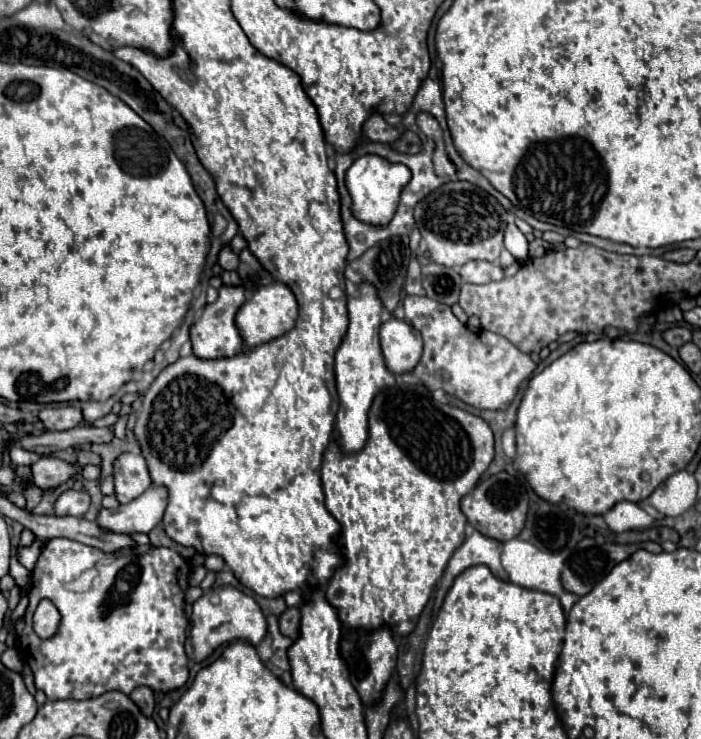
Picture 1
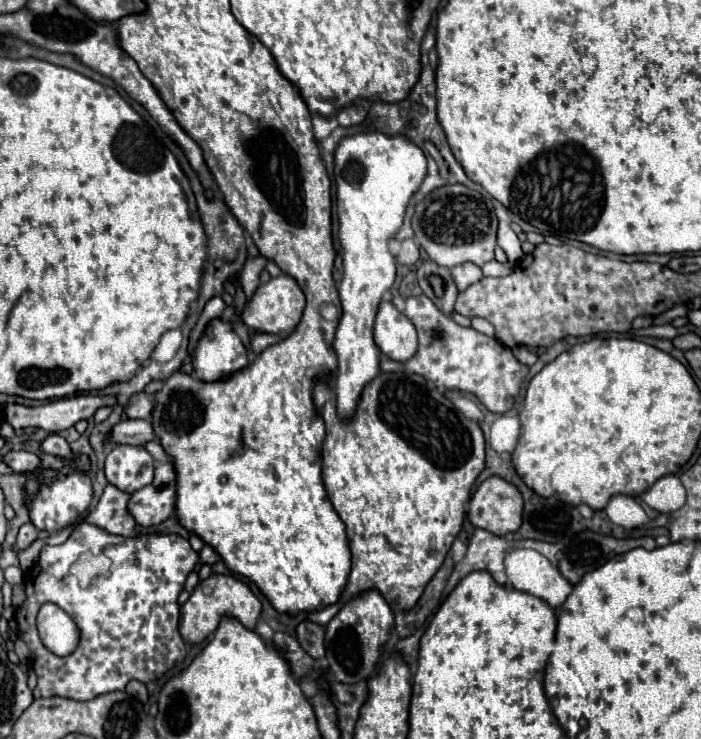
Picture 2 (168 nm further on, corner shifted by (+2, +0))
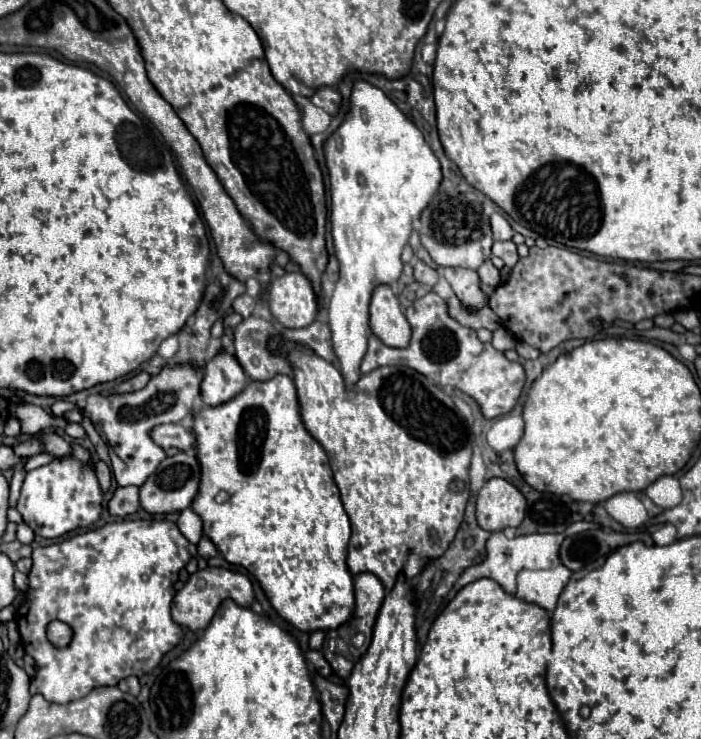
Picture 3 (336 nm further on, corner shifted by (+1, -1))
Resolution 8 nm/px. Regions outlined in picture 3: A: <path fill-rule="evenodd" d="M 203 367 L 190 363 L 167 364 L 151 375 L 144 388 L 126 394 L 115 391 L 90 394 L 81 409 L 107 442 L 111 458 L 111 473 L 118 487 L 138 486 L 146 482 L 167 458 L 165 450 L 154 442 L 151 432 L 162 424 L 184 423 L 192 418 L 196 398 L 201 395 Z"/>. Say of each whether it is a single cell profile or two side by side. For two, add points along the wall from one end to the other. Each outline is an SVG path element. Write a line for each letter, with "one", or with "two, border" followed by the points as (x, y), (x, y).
A: one

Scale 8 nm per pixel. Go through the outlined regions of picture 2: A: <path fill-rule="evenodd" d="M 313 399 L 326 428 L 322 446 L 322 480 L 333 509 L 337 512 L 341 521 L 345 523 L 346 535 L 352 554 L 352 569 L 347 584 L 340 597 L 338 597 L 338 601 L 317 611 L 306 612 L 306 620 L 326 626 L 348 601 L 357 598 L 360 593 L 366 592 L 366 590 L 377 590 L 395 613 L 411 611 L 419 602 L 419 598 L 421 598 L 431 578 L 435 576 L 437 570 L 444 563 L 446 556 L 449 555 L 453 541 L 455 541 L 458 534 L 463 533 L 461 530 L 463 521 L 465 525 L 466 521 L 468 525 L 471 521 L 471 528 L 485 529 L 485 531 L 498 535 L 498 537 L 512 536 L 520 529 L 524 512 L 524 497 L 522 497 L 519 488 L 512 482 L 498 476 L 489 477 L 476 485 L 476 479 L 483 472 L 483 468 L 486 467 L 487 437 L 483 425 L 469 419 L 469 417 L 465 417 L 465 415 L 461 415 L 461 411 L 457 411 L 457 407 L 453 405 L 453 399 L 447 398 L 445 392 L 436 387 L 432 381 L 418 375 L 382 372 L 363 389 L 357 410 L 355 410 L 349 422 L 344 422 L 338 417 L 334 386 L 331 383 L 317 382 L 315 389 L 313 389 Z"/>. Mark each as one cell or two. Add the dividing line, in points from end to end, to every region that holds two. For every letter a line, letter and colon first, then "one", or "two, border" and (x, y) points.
A: two, border (475, 484), (465, 508), (467, 520)

